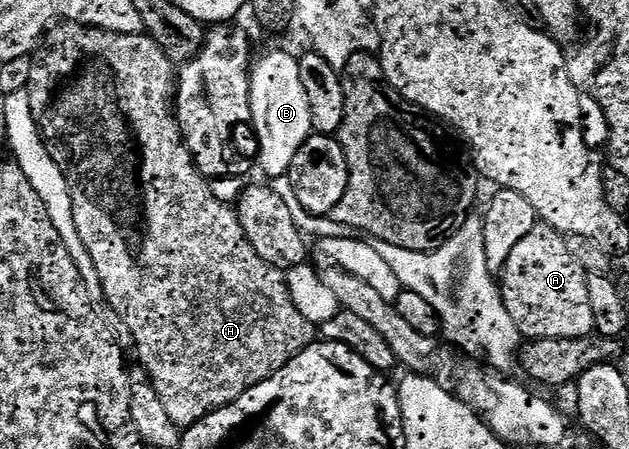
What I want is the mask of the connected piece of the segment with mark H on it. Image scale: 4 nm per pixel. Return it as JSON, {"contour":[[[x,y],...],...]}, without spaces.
{"contour":[[[60,22],[48,29],[35,53],[31,87],[37,97],[45,96],[44,105],[41,108],[39,105],[38,108],[40,132],[54,162],[58,162],[66,170],[74,210],[74,226],[78,226],[78,238],[82,238],[82,246],[86,246],[86,250],[90,250],[90,258],[94,258],[94,270],[98,270],[104,300],[112,307],[113,314],[128,327],[128,332],[136,343],[139,367],[148,371],[154,390],[158,390],[158,398],[162,398],[162,406],[166,406],[166,411],[170,414],[170,422],[174,422],[181,430],[187,430],[211,412],[217,412],[219,408],[226,407],[242,394],[246,394],[246,390],[258,386],[258,382],[282,370],[282,366],[289,364],[296,355],[314,343],[318,332],[310,321],[302,318],[298,306],[294,306],[294,298],[290,298],[287,275],[260,258],[258,250],[254,250],[254,246],[250,244],[250,238],[244,233],[235,207],[214,198],[209,177],[200,173],[190,150],[184,144],[184,135],[176,120],[174,97],[177,83],[177,69],[162,50],[162,46],[158,46],[158,42],[154,42],[151,36],[118,34],[87,24]]]}

